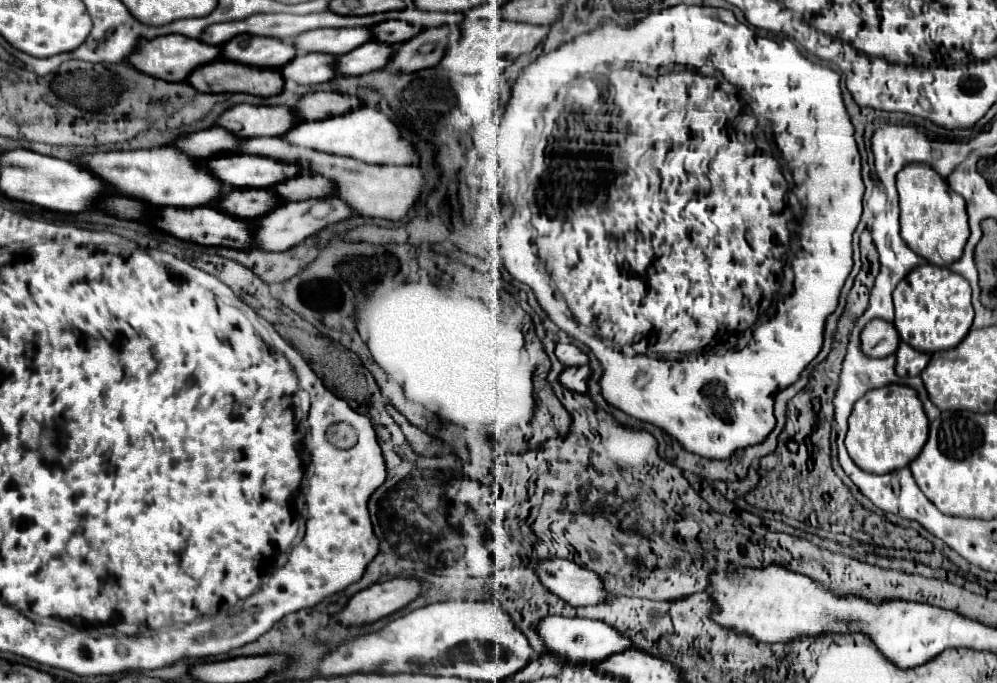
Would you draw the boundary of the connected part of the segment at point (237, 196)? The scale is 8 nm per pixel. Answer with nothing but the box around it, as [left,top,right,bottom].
[216,188,280,220]

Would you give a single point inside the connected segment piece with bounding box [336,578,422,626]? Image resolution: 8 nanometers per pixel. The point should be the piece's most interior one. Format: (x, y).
(382, 599)

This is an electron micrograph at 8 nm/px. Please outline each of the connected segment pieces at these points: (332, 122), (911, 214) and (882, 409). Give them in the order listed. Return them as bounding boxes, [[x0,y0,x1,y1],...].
[[280,108,418,164],[896,164,970,266],[846,384,928,474]]

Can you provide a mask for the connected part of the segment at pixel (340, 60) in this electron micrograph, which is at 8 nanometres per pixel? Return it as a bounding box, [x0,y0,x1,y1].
[336,44,392,76]

